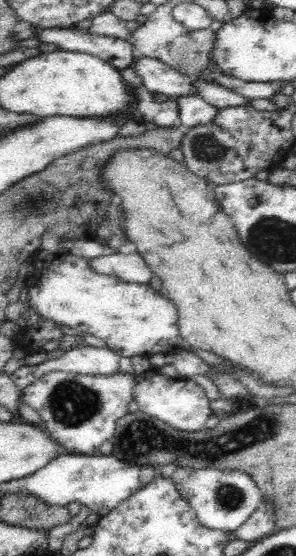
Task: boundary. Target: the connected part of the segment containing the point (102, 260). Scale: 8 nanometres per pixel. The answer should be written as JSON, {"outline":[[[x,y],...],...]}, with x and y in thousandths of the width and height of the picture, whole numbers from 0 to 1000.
{"outline":[[[385,453],[368,460],[301,466],[304,486],[328,493],[382,496],[402,504],[456,511],[510,507],[517,491],[470,455],[416,457]]]}

